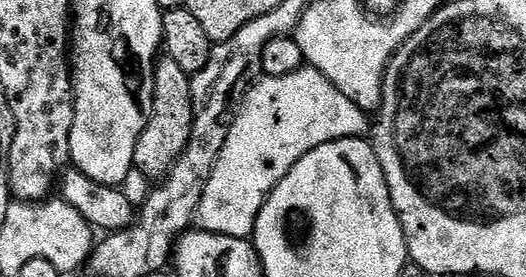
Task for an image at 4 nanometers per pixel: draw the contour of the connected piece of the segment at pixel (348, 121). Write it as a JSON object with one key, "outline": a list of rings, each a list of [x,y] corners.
{"outline":[[[304,65],[299,71],[293,71],[284,77],[267,75],[259,78],[230,122],[224,149],[220,149],[216,157],[216,169],[212,169],[212,177],[208,177],[208,185],[204,185],[204,197],[200,197],[197,226],[203,231],[224,237],[250,239],[254,234],[256,217],[260,217],[260,209],[266,204],[267,197],[272,189],[276,189],[276,185],[280,185],[280,181],[284,181],[296,161],[325,143],[365,136],[368,131],[366,119],[367,112],[348,101],[348,97],[344,97],[336,85],[332,85],[332,81],[328,81],[328,77],[324,77],[315,67]]]}

